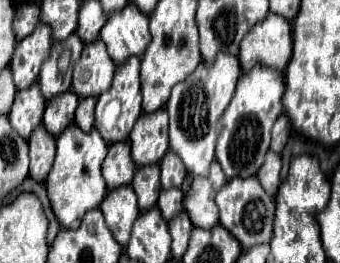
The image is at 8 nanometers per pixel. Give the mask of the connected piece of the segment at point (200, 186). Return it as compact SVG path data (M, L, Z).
M217 161L211 163L207 177L195 177L189 191L185 193L185 211L195 227L215 227L219 223L219 209L215 195L227 183L223 169Z

